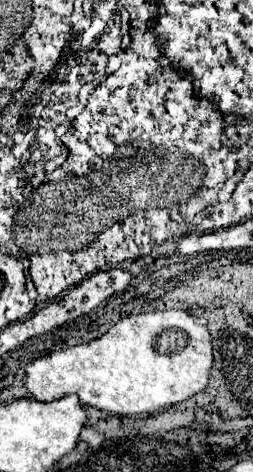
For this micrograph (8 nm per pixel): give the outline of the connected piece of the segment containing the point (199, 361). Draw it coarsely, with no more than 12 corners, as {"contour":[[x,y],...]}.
{"contour":[[185,310],[127,316],[37,358],[41,402],[133,416],[209,384],[209,328]]}

